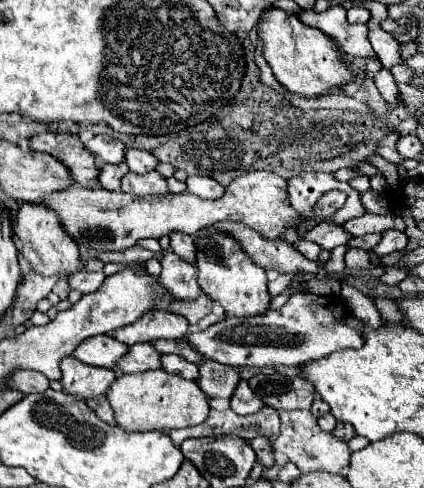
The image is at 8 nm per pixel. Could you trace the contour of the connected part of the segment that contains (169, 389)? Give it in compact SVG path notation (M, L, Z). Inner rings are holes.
M164 370L122 374L110 386L108 402L114 410L114 416L118 418L118 424L128 432L172 430L172 428L198 426L210 414L208 396L200 390L200 386L194 380L184 380L174 374L170 376Z

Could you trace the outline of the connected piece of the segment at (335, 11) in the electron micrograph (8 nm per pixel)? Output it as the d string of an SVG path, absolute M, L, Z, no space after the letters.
M334 6L322 14L318 14L314 10L300 10L298 18L304 24L314 26L314 28L322 30L324 34L332 36L338 42L338 46L344 48L344 52L348 56L354 56L354 58L374 56L374 50L368 42L366 24L348 24L342 6Z

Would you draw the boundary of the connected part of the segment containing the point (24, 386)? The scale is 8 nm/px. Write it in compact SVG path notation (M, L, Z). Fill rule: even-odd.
M16 368L10 374L10 386L16 390L22 390L24 394L32 394L32 392L42 392L48 388L48 378L44 374L38 374L34 370L20 370Z

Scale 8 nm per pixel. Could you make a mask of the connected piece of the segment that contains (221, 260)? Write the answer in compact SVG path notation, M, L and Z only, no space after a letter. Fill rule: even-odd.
M210 230L206 236L196 236L196 268L198 284L204 294L218 300L230 316L254 316L268 310L268 278L266 272L252 262L252 258L242 250L240 242L220 230Z

